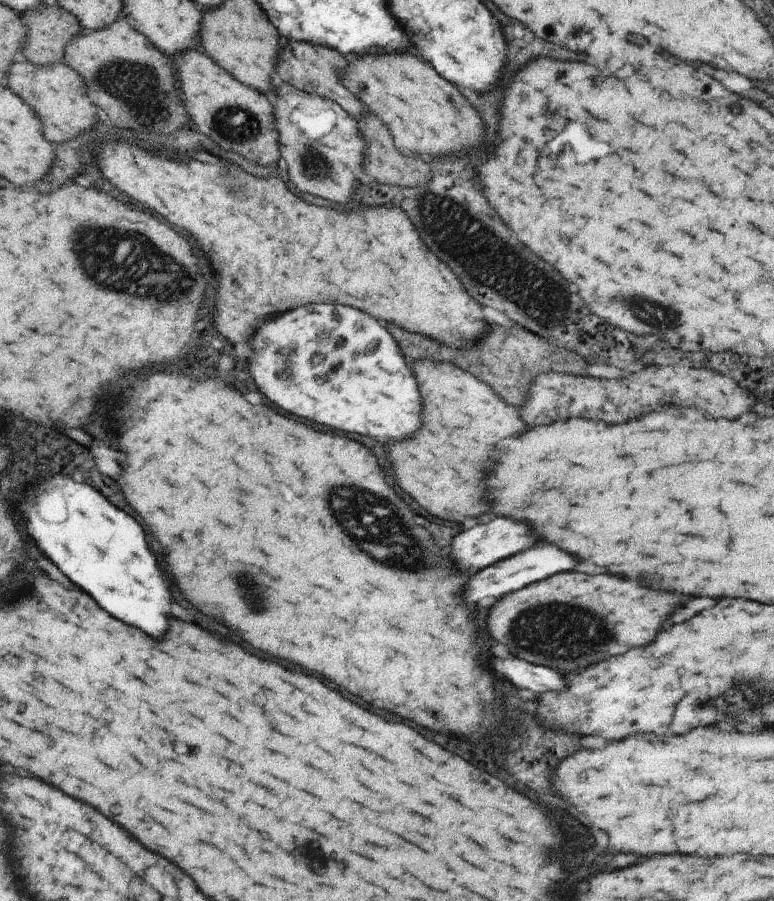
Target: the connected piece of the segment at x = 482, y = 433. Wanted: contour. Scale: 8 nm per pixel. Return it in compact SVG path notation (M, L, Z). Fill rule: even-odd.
M429 358L408 361L405 364L411 368L413 378L419 388L419 396L423 403L421 416L423 426L421 430L411 438L397 444L391 444L387 448L391 456L391 464L395 470L395 482L399 488L419 504L425 512L431 516L437 516L447 522L461 522L465 518L477 518L479 514L485 514L489 510L489 504L481 498L483 486L481 480L485 476L483 462L491 458L491 452L495 450L495 444L507 436L517 436L523 432L523 422L513 406L505 404L489 388L488 384L479 382L472 374L457 368L450 362L433 362Z

